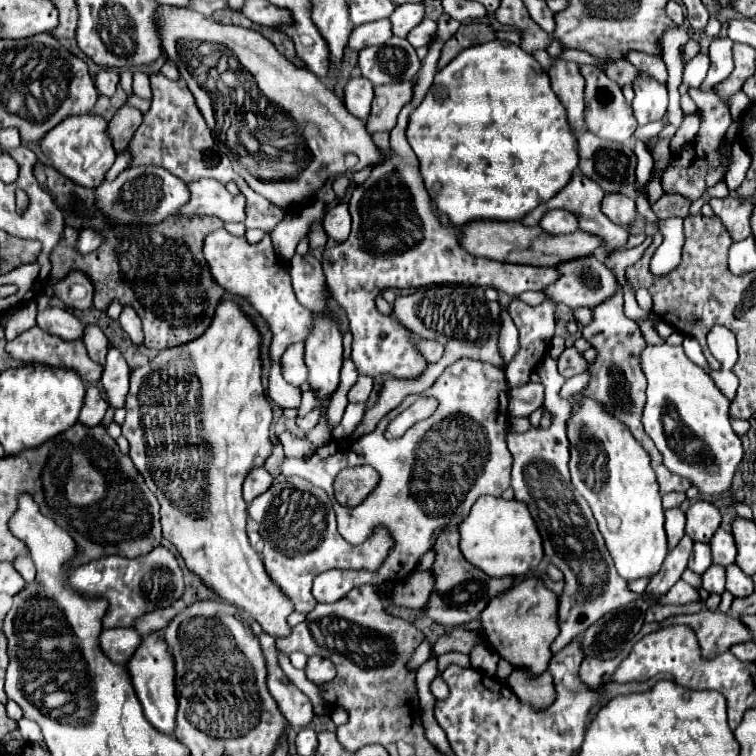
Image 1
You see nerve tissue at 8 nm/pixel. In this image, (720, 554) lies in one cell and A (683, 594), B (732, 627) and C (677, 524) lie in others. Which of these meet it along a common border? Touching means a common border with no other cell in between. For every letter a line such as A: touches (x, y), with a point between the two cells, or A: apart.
A: apart
B: apart
C: apart

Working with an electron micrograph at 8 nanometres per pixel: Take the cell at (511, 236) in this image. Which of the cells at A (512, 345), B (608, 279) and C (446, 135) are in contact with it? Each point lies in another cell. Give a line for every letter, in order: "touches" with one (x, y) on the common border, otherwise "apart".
A: apart
B: touches (575, 259)
C: touches (490, 220)

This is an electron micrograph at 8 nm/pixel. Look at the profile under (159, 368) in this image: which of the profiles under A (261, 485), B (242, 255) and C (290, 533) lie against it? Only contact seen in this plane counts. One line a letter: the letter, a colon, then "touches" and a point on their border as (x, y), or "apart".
A: touches (243, 483)
B: touches (267, 397)
C: touches (274, 581)

